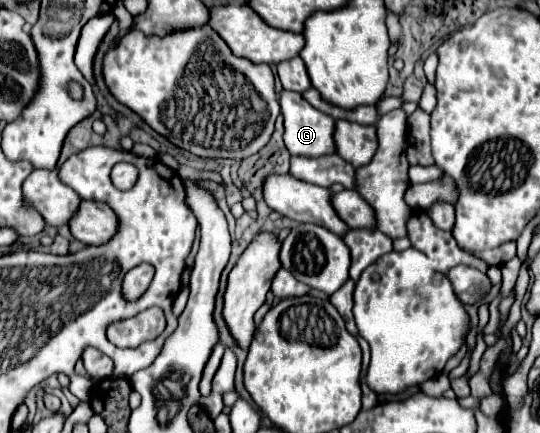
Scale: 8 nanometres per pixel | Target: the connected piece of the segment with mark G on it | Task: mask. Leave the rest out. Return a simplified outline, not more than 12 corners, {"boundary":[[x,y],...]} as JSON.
{"boundary":[[282,90],[284,144],[292,156],[336,152],[336,120]]}

